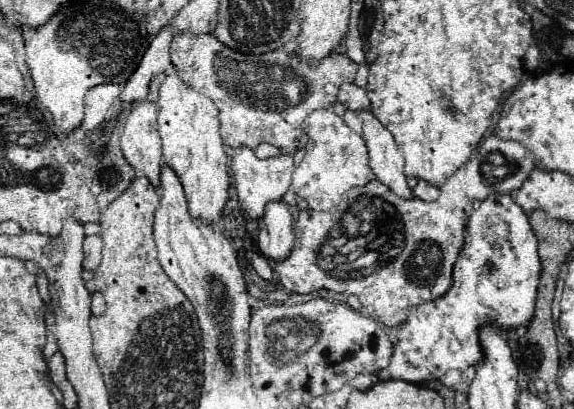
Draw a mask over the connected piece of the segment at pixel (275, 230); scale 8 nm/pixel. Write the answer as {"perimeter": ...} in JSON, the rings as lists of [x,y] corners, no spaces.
{"perimeter":[[[272,202],[266,206],[262,228],[258,232],[258,250],[272,262],[286,260],[294,246],[294,214],[284,202]]]}

